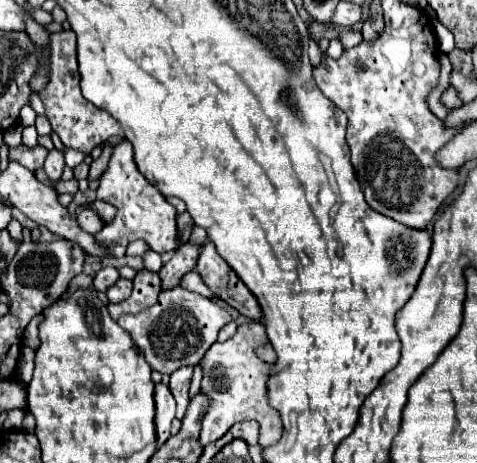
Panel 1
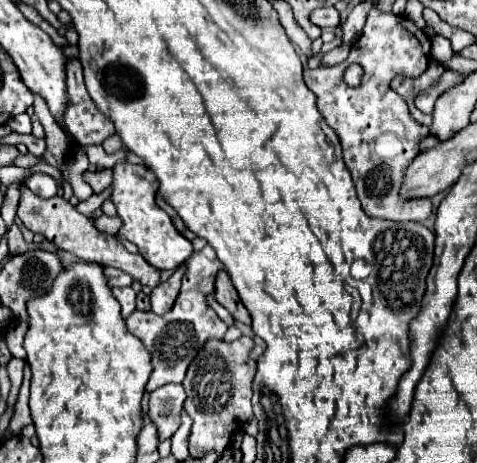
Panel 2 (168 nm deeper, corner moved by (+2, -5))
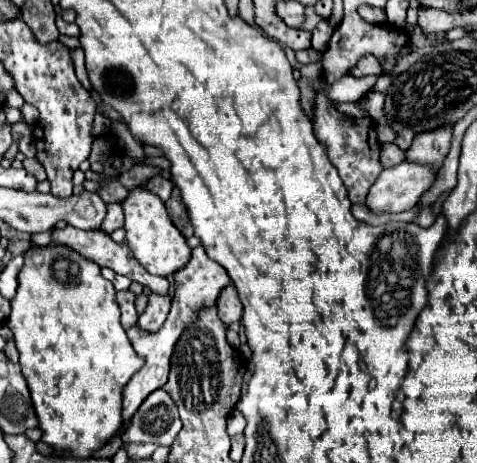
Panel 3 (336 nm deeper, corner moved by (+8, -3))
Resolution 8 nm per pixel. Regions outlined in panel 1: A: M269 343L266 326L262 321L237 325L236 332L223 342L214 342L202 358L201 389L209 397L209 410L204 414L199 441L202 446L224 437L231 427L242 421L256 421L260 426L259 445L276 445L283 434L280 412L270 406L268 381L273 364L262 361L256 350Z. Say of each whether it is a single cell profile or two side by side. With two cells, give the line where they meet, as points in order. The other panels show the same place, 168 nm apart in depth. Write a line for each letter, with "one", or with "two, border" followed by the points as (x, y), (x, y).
A: one

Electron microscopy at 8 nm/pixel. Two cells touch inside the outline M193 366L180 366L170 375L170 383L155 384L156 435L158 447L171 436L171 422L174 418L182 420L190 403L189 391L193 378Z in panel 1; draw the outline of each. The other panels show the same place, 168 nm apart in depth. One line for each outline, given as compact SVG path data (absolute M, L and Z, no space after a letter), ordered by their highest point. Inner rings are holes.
M180 366L170 375L169 388L176 400L175 418L182 420L186 415L187 408L190 403L189 391L191 388L191 380L193 378L193 366Z
M164 382L155 384L154 399L156 402L156 435L158 447L160 447L171 436L171 422L175 418L177 405L169 384L164 384Z

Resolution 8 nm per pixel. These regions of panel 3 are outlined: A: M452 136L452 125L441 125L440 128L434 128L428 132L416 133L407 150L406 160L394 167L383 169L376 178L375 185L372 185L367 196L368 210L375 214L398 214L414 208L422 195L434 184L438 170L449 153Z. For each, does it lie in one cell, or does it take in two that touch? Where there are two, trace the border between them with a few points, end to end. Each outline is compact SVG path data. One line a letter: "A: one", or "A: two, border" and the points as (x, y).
A: two, border (406, 160), (428, 163), (437, 170)

